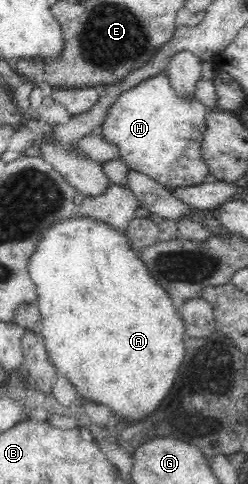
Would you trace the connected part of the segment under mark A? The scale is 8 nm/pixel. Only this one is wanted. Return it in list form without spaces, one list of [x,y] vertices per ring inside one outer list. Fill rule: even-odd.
[[[72,215],[70,219],[64,219],[60,223],[52,223],[52,227],[48,227],[48,231],[42,233],[42,239],[36,243],[36,249],[30,255],[27,269],[30,279],[36,284],[36,303],[40,315],[38,328],[46,346],[48,359],[51,365],[62,375],[65,375],[66,379],[76,388],[80,397],[80,404],[81,402],[91,401],[108,407],[112,413],[119,417],[121,425],[138,423],[138,421],[146,419],[148,415],[152,415],[156,411],[156,407],[164,401],[168,391],[172,389],[172,383],[178,375],[180,363],[185,357],[185,325],[174,308],[172,298],[167,294],[167,291],[160,287],[160,284],[156,283],[156,280],[149,275],[147,267],[139,257],[139,252],[132,251],[129,248],[125,231],[116,231],[107,223],[100,223],[82,215]]]

